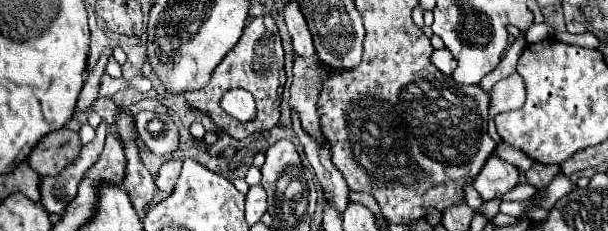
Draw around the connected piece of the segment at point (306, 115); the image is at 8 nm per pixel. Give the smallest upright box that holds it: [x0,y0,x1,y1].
[290,56,326,136]

